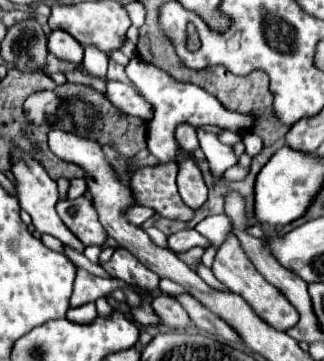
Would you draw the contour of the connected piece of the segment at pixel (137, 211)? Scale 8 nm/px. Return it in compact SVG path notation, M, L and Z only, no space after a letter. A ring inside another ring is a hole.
M133 204L125 210L125 218L135 224L135 226L141 226L145 220L149 220L153 216L153 210L151 208L145 208L145 206L139 206L139 204Z

